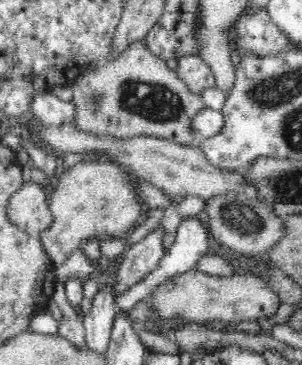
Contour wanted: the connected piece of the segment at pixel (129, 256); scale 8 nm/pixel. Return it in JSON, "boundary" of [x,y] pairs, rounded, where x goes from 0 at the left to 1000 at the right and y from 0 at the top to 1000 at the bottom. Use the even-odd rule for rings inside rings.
{"boundary":[[[530,616],[483,652],[411,688],[407,718],[391,740],[384,784],[377,784],[381,822],[391,805],[424,800],[523,732],[530,707],[553,688],[536,666],[543,641],[543,622]]]}

